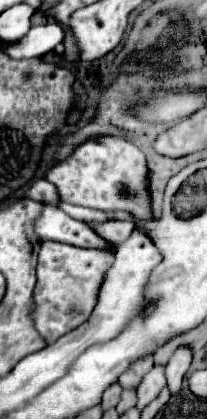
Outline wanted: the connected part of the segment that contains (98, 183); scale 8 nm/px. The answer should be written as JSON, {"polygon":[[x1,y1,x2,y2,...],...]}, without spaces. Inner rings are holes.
{"polygon":[[95,136,75,146,73,154,55,162,47,172,45,180,33,180,25,190,25,196,39,202,57,204,57,200,65,200,69,204,87,206,95,210,127,210,141,220,151,218,149,208,149,192,147,192,147,164,145,154,129,140,121,136],[55,186,57,192,55,192],[59,194,59,196,57,196]]}

